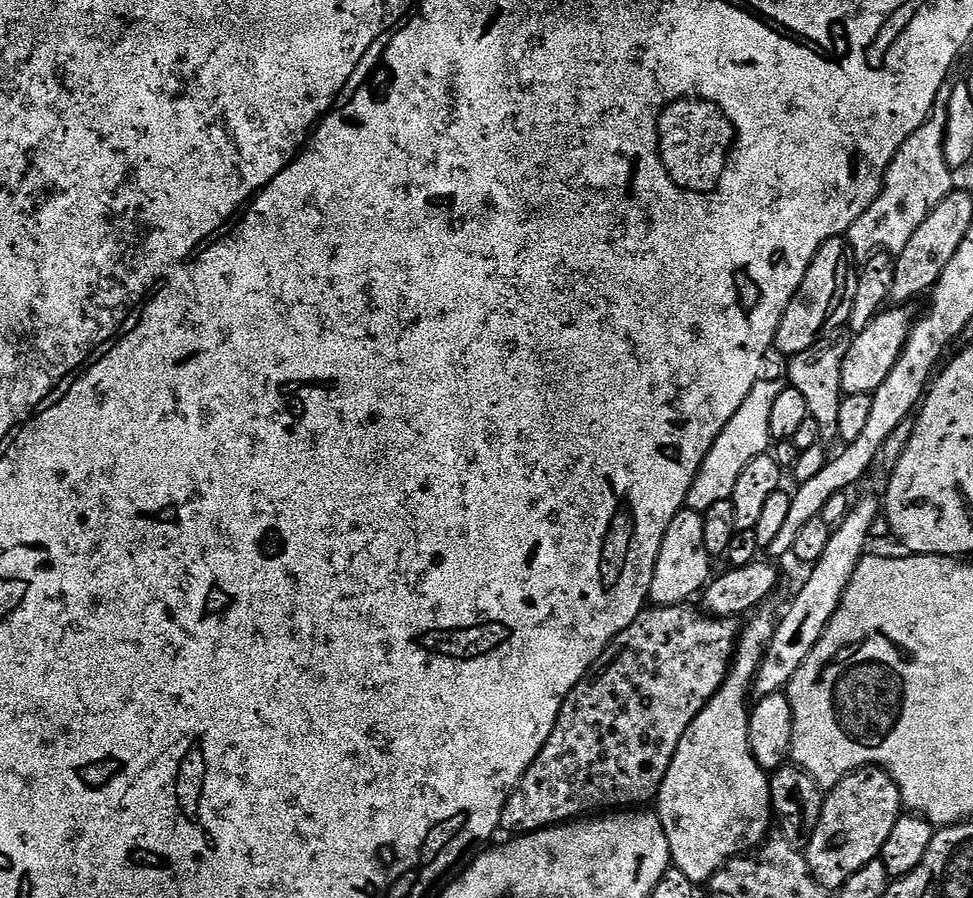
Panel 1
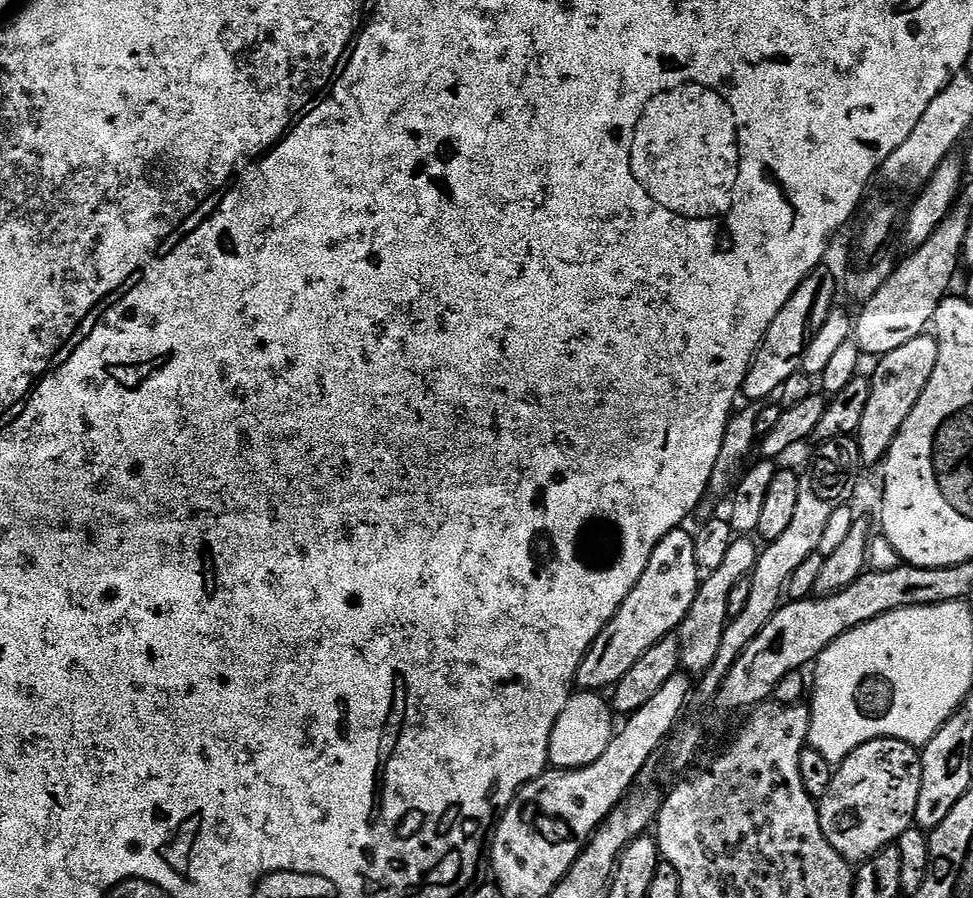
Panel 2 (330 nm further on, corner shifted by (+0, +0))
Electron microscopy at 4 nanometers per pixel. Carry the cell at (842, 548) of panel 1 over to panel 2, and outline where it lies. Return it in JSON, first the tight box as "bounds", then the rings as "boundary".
{"bounds":[854,334,938,466],"boundary":[[[932,334],[910,338],[910,342],[898,346],[898,350],[890,350],[879,357],[875,364],[876,369],[870,372],[870,399],[862,414],[862,426],[854,437],[858,442],[860,463],[864,466],[879,465],[883,461],[906,418],[910,418],[910,410],[918,406],[922,390],[926,390],[926,382],[930,382],[930,374],[934,374],[934,366],[938,366],[938,342]]]}

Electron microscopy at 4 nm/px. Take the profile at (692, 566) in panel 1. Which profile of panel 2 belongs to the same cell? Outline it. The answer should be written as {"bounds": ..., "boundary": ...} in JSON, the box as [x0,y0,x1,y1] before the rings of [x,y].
{"bounds":[575,527,700,689],"boundary":[[[687,527],[675,528],[650,554],[650,562],[646,570],[642,570],[642,578],[630,590],[626,602],[616,612],[613,620],[598,634],[592,643],[592,649],[580,663],[575,683],[581,689],[611,689],[662,638],[673,635],[688,616],[690,606],[694,606],[694,598],[700,589],[698,562],[694,562],[694,535],[687,532]]]}

